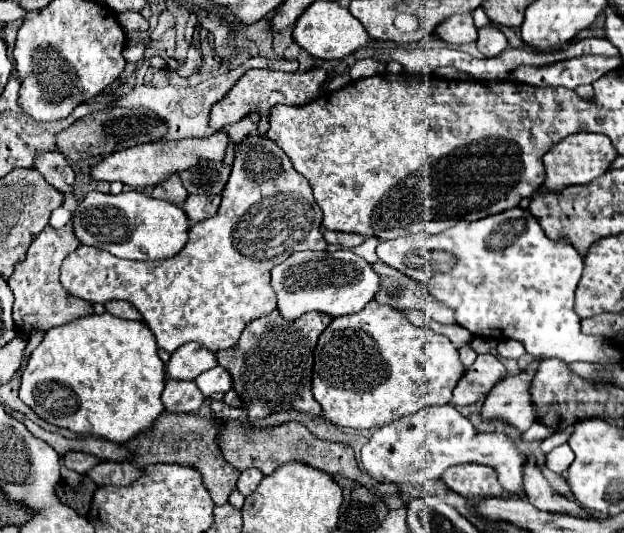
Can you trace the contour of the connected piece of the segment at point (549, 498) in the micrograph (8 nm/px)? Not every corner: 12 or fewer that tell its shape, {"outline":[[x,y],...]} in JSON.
{"outline":[[524,461],[524,489],[538,509],[590,517],[578,503],[556,493],[536,465]]}

